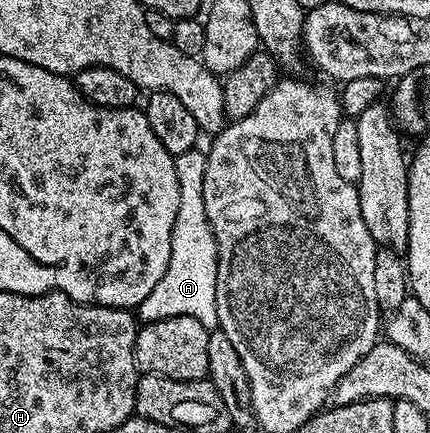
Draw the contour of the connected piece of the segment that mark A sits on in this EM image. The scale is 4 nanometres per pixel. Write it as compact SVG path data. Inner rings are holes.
M195 147L174 158L176 179L180 183L180 208L176 211L176 223L172 227L172 255L168 259L168 267L160 283L156 283L148 299L144 299L136 307L139 322L159 321L176 315L192 315L192 319L200 319L206 329L213 331L219 328L220 299L216 295L218 244L208 223L208 211L204 211L206 153L200 150L201 148Z

